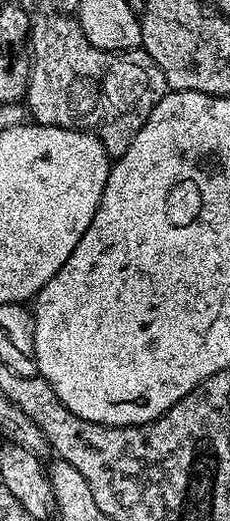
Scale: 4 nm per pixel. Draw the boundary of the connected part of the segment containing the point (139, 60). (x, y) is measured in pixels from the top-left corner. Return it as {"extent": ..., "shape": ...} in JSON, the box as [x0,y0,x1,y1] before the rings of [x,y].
{"extent":[27,16,167,156],"shape":[[[52,16],[46,22],[41,22],[32,27],[31,30],[31,69],[29,72],[29,92],[27,95],[27,103],[29,102],[29,110],[33,113],[32,121],[39,126],[63,126],[66,130],[84,130],[96,134],[97,138],[103,144],[103,148],[110,156],[120,156],[123,152],[127,152],[127,148],[131,144],[131,140],[139,132],[139,128],[148,118],[150,112],[153,111],[153,105],[159,101],[161,95],[166,93],[167,87],[165,77],[162,76],[160,68],[150,60],[149,55],[144,52],[114,52],[111,50],[100,50],[95,48],[87,40],[87,36],[83,36],[81,26],[73,16]]]}

